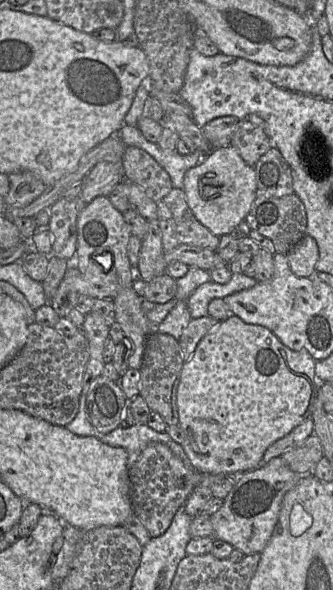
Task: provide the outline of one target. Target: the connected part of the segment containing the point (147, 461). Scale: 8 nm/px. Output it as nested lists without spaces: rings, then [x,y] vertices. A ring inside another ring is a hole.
[[[151,442],[129,469],[130,499],[134,514],[141,520],[150,536],[155,538],[166,532],[172,520],[197,484],[208,484],[214,497],[224,499],[245,472],[200,473],[188,469],[168,446]]]

